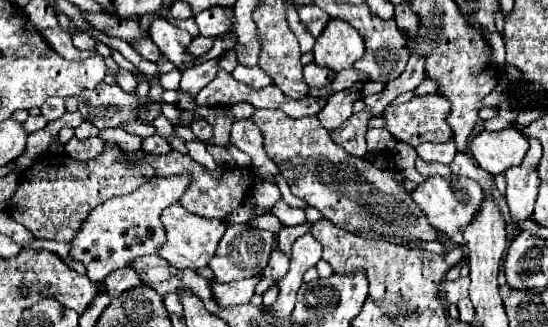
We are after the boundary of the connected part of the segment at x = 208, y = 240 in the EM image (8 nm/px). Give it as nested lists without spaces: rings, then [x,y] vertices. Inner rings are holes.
[[[179,203],[169,205],[163,215],[161,215],[163,227],[165,227],[165,243],[161,245],[161,249],[157,251],[159,257],[163,257],[165,261],[169,261],[173,267],[183,267],[183,269],[199,269],[205,267],[211,257],[215,255],[217,243],[223,237],[227,225],[219,219],[199,219],[199,215],[191,215],[185,207],[181,207]]]

